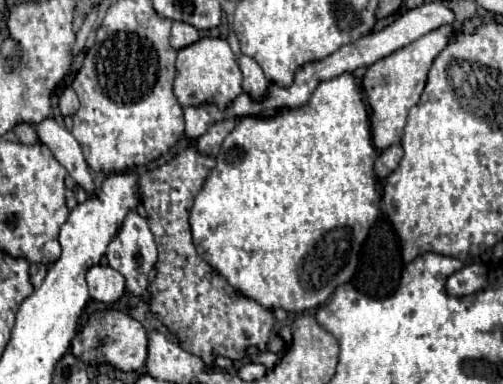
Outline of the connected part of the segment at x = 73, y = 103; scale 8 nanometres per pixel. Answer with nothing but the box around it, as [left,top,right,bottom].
[59,87,79,115]

